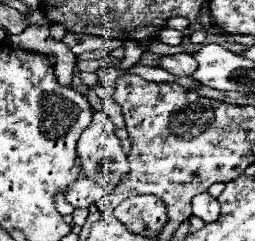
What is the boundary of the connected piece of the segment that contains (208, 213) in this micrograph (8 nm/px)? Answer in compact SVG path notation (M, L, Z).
M202 192L202 194L194 196L194 200L192 200L192 214L202 218L204 222L214 222L220 214L220 204L214 196L210 196L208 192Z

